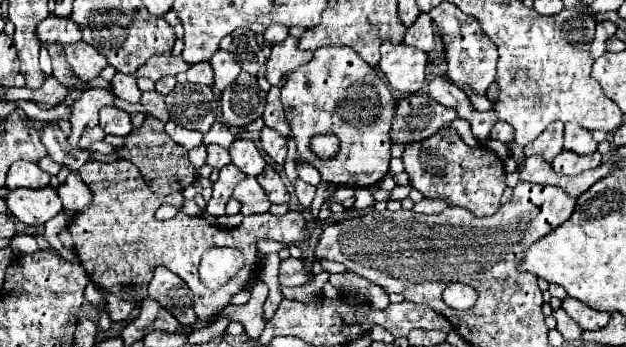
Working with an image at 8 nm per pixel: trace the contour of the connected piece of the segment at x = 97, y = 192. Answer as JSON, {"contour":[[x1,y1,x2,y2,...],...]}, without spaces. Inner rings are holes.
{"contour":[[89,160,83,168,79,168,79,174,89,186,93,202,85,210,77,212,71,224,67,224,67,232,73,236,75,252,81,260,81,266,87,270,91,282,97,288,133,302,135,306,141,306,141,302,147,298,151,270,155,270,157,266,167,266,189,284,195,296,195,312,199,320,213,322,215,316,231,304,231,298,253,280,257,272,257,238,271,238,283,244,301,244,307,240,307,224,301,212,287,212,285,216,273,216,269,212,253,214,243,218,243,224,233,230,213,226,201,216,185,216,183,212,179,212,171,220,161,222,155,218,157,208,161,204,173,204,181,208,181,192,167,196,153,194,137,166,129,160,117,160,109,164],[215,246,241,250,245,256,245,264,241,272,237,272,225,286,211,290,199,282,197,266,201,254]]}

